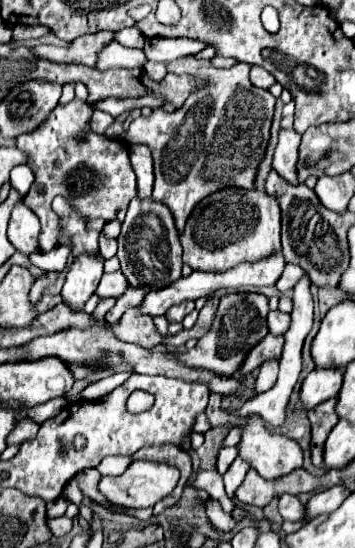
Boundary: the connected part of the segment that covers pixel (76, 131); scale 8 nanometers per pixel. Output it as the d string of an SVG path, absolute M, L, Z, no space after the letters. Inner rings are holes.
M75 98L67 106L57 106L41 124L41 128L33 130L31 134L17 136L17 148L21 148L25 156L29 156L27 166L35 174L35 182L31 184L23 202L41 220L41 252L49 252L59 246L61 218L51 208L55 196L67 198L73 208L77 208L77 212L87 220L103 218L123 222L127 206L137 194L135 172L129 162L127 144L115 138L107 138L105 134L85 132L85 128L89 128L91 116L93 108ZM81 132L85 132L85 140L77 140Z

